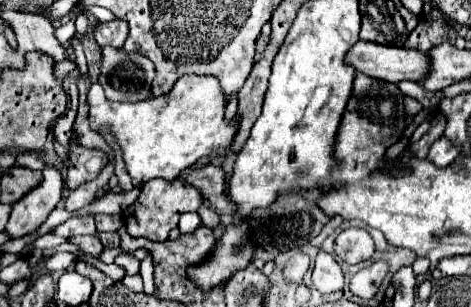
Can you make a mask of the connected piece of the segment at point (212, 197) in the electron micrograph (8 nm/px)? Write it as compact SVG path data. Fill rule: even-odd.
M207 164L205 168L201 170L193 170L193 168L187 168L183 174L181 174L181 180L185 184L191 184L195 186L201 196L221 214L235 214L235 206L233 202L227 198L225 194L225 172L219 168L219 166L213 166L213 164Z

